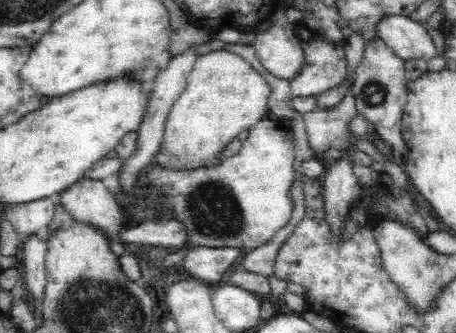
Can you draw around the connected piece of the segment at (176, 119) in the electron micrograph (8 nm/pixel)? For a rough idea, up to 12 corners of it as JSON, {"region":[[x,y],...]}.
{"region":[[227,49],[201,54],[152,163],[188,170],[268,112],[270,84]]}

